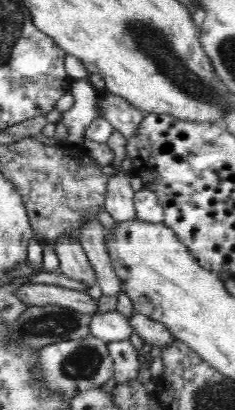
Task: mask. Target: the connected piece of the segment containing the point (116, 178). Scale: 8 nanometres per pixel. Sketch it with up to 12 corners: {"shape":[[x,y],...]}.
{"shape":[[110,166],[105,209],[136,216],[131,172]]}

